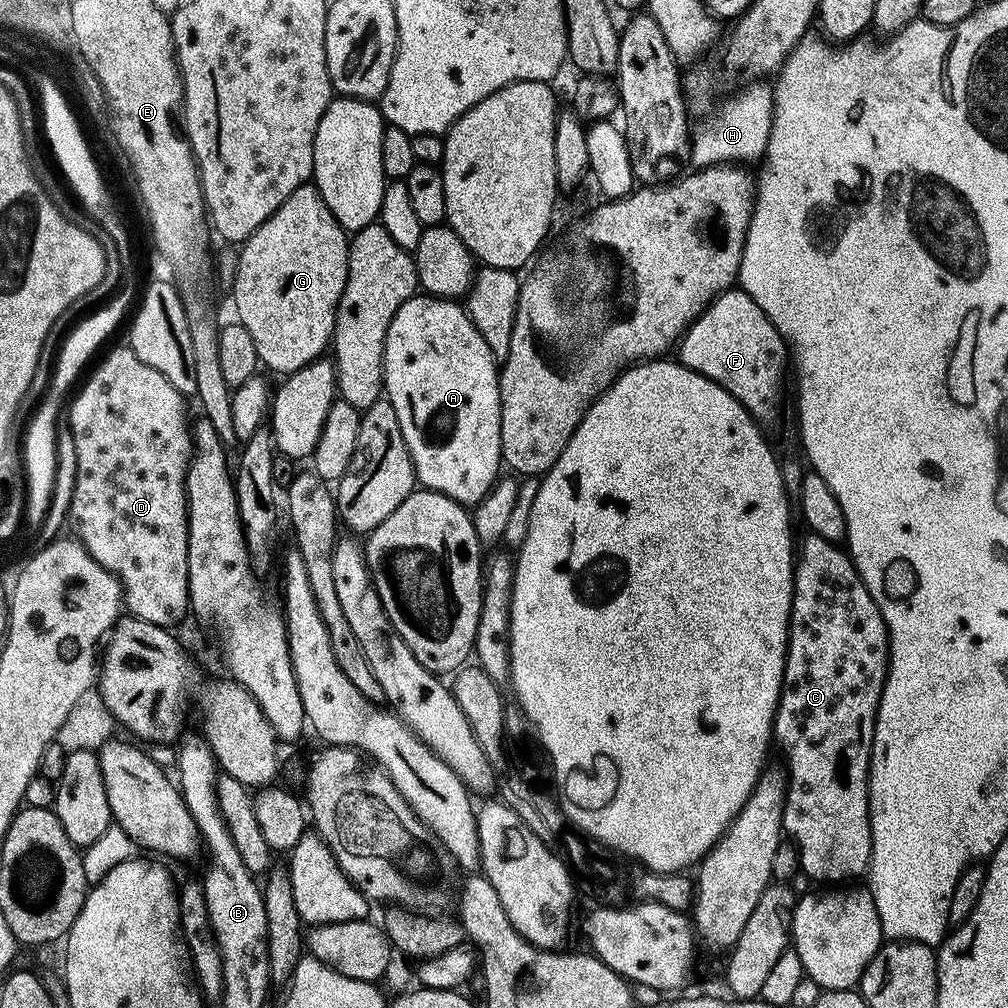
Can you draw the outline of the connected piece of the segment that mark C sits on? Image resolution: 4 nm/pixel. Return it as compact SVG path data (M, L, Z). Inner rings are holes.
M813 534L805 535L805 540L798 544L798 555L794 560L794 571L792 574L792 613L788 619L788 653L786 654L786 662L784 663L784 685L780 691L780 701L776 707L776 720L772 724L772 735L774 737L775 747L780 747L780 752L784 755L782 761L783 767L788 773L788 793L784 799L784 823L783 831L786 833L787 839L795 844L796 852L800 855L800 872L803 875L808 875L812 880L840 880L836 882L852 882L855 876L863 877L868 870L868 863L872 857L872 831L870 830L870 814L868 813L868 763L872 761L872 739L874 738L874 730L876 729L876 711L880 705L880 695L884 689L884 679L888 676L888 628L884 625L884 619L880 613L880 608L874 602L872 595L866 590L866 586L862 582L862 578L858 574L858 570L854 566L851 556L839 543L827 540L821 536Z

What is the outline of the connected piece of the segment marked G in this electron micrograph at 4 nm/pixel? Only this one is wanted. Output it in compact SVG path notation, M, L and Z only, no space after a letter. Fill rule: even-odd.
M312 182L298 186L243 242L236 277L232 280L232 304L236 307L235 319L250 330L250 338L254 338L258 358L265 369L268 367L279 374L297 372L329 351L338 302L348 277L349 243L349 233L330 214L330 206L326 206Z

